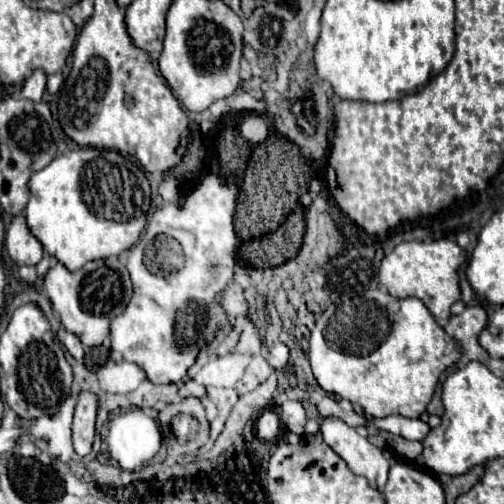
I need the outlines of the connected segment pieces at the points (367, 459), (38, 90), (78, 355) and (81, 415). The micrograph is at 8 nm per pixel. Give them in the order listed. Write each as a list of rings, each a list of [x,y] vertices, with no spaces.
[[[327,417],[321,421],[321,435],[353,473],[365,477],[375,489],[385,487],[389,461],[383,451],[359,435],[357,429],[349,427],[341,419]]]
[[[35,69],[33,75],[25,81],[23,89],[21,89],[21,97],[27,97],[31,101],[39,101],[45,93],[45,87],[47,87],[47,75],[45,71],[41,69]]]
[[[59,329],[59,339],[61,339],[61,343],[67,347],[67,351],[77,359],[77,361],[83,361],[83,355],[85,355],[85,351],[83,351],[83,345],[81,345],[81,341],[79,341],[79,337],[77,335],[73,335],[73,333],[69,333],[69,331],[65,331],[65,329]]]
[[[91,391],[79,393],[75,419],[73,419],[73,447],[81,457],[85,457],[91,451],[93,437],[95,437],[97,411],[99,411],[99,397]]]

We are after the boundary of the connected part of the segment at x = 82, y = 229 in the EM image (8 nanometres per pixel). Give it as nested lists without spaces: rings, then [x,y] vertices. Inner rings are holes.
[[[81,147],[55,157],[47,167],[31,175],[29,191],[31,197],[25,209],[25,219],[31,233],[35,233],[49,255],[57,257],[71,271],[81,269],[87,261],[107,259],[131,249],[141,237],[151,201],[149,181],[137,163],[117,151],[95,147]]]

